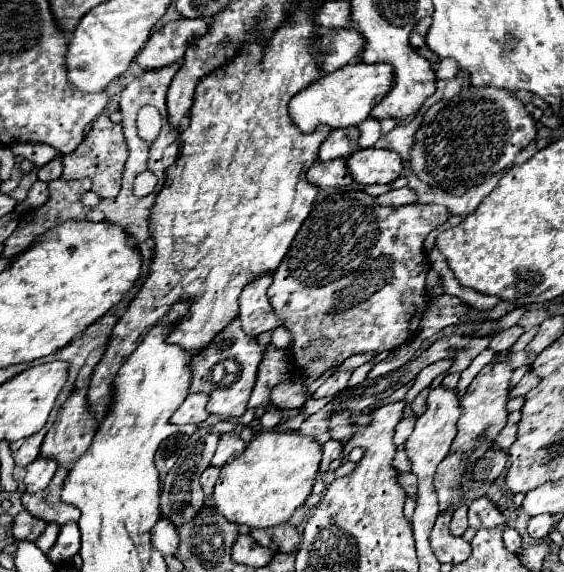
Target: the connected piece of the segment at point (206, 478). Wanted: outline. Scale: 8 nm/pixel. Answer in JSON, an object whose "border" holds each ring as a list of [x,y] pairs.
{"border":[[[206,468],[204,472],[202,472],[202,476],[200,476],[200,486],[202,486],[202,490],[204,490],[204,494],[212,494],[212,490],[214,490],[214,484],[216,484],[216,478],[220,476],[220,468]]]}

